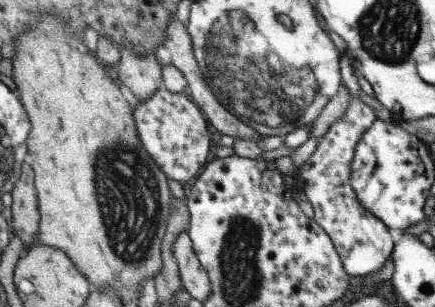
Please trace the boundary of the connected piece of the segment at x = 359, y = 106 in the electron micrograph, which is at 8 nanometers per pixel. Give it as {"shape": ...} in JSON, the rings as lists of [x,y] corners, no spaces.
{"shape":[[[346,57],[339,58],[339,75],[342,85],[346,87],[347,105],[344,112],[327,128],[316,143],[308,160],[300,167],[302,191],[313,209],[315,223],[327,233],[336,250],[346,275],[368,275],[380,269],[386,259],[391,257],[393,233],[372,212],[366,210],[350,186],[351,162],[354,147],[362,133],[365,133],[376,120],[373,109],[360,101],[360,87],[354,76],[352,64]]]}

